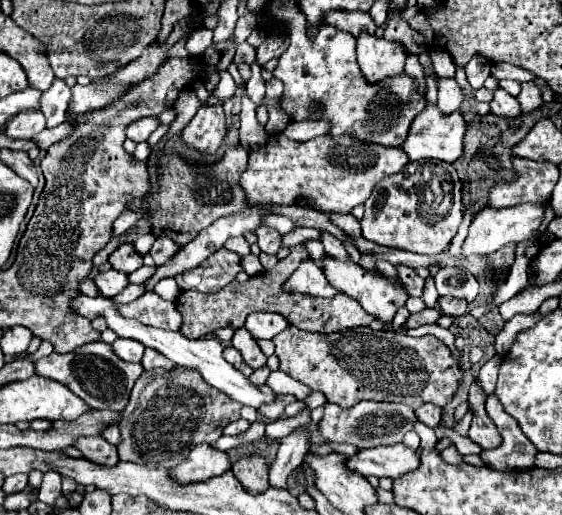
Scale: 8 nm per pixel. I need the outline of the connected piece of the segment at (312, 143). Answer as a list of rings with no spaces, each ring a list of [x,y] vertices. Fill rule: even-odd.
[[[272,134],[264,148],[256,152],[248,152],[248,166],[240,176],[240,184],[246,192],[248,208],[242,210],[242,214],[230,214],[214,220],[192,242],[182,246],[170,262],[158,266],[154,276],[146,280],[146,292],[152,292],[154,284],[162,278],[178,276],[184,274],[186,270],[194,270],[210,254],[220,250],[228,238],[246,232],[256,232],[256,226],[260,226],[262,220],[272,214],[272,212],[264,212],[266,206],[282,206],[282,204],[292,206],[298,202],[298,198],[304,198],[318,212],[350,214],[354,206],[364,204],[368,200],[372,188],[382,178],[400,172],[406,164],[408,158],[402,148],[384,148],[378,144],[362,142],[354,138],[354,134],[340,134],[338,138],[326,134],[326,136],[312,138],[308,142],[296,142],[286,138],[284,134]]]

